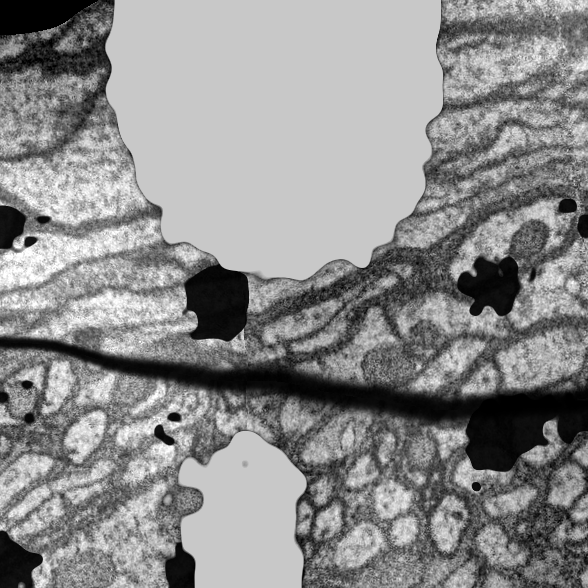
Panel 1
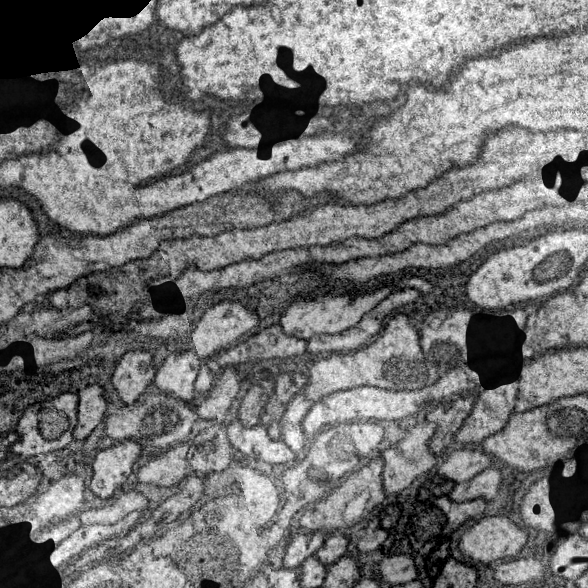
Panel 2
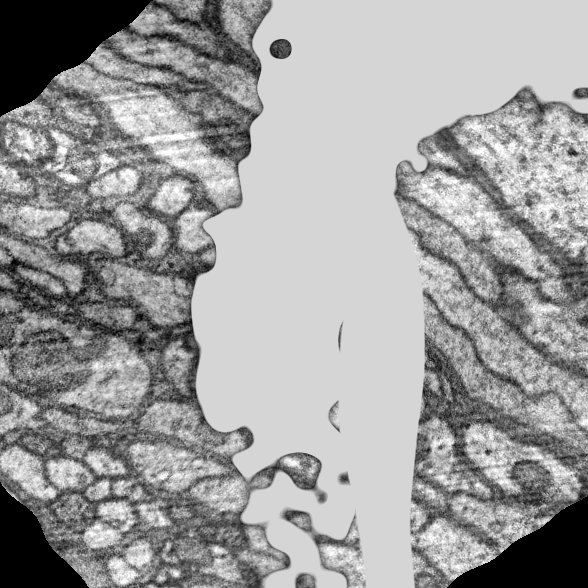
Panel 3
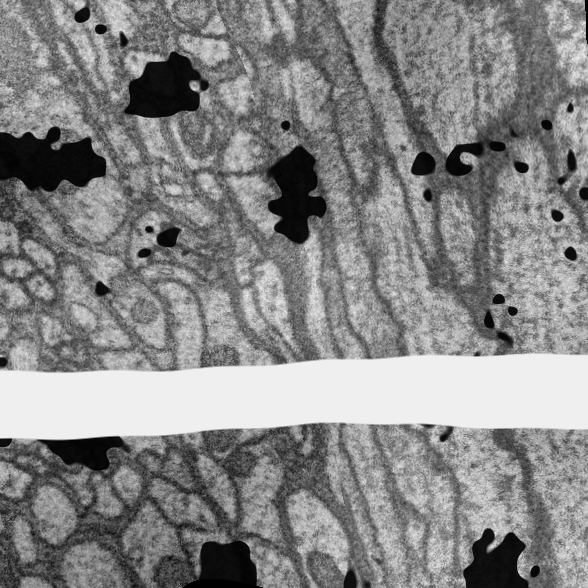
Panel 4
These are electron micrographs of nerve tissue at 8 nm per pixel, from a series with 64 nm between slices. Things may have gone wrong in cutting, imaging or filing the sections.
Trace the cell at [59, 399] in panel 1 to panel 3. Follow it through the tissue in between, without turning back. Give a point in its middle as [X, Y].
[127, 182]

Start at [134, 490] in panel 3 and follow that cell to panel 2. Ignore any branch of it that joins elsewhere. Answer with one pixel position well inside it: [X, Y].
[335, 546]

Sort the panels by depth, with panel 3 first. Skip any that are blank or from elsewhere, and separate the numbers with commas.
3, 2, 4, 1

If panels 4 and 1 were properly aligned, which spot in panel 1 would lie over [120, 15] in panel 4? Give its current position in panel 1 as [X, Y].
[36, 466]

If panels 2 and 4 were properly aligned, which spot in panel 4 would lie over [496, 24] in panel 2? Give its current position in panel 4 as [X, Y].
[561, 486]

